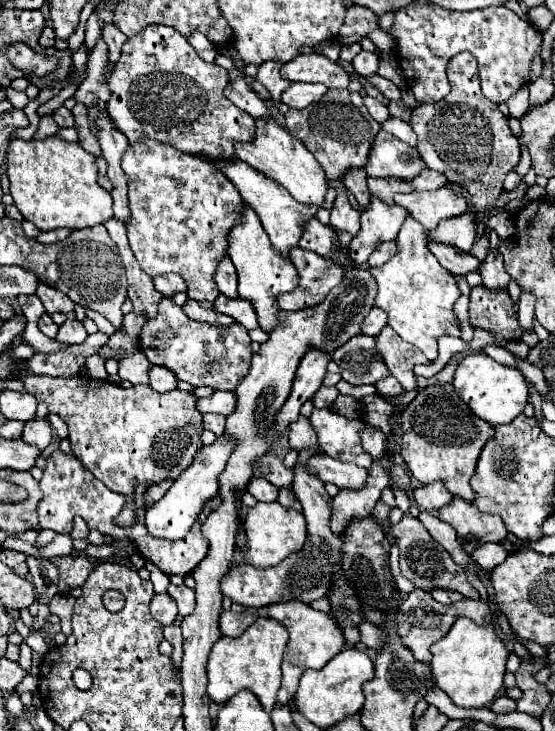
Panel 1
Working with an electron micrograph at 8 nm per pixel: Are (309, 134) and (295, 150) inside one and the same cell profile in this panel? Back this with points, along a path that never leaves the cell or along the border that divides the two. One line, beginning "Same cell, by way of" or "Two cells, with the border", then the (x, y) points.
Two cells, with the border (286, 127), (315, 156), (315, 159), (317, 159), (319, 165), (321, 165), (321, 167), (323, 168), (325, 175), (328, 177), (328, 180)

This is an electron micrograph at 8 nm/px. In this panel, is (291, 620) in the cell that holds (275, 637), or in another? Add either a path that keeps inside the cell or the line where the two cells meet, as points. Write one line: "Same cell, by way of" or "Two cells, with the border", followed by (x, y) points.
Two cells, with the border (269, 618), (283, 625), (283, 627), (288, 631), (288, 643), (282, 660), (281, 686), (279, 692), (277, 693), (276, 704)

